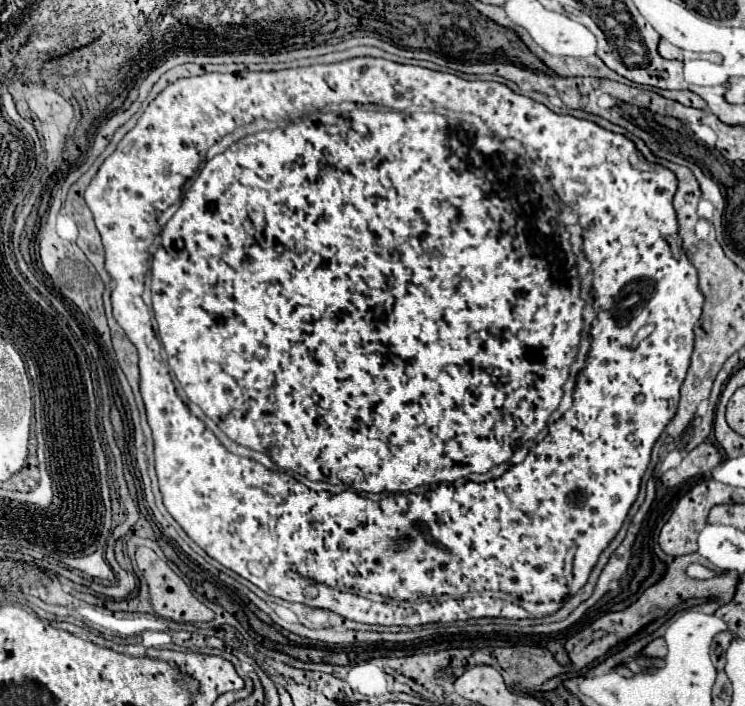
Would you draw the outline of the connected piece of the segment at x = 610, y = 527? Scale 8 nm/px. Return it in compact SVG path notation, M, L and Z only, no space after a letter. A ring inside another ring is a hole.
M352 58L352 60L346 60L346 62L338 62L338 64L318 64L318 66L308 66L308 68L290 68L290 70L278 70L278 72L246 72L246 74L242 74L242 76L236 76L236 74L216 74L216 72L212 72L212 74L202 74L202 76L194 76L194 78L180 78L180 80L176 80L176 82L174 82L174 84L170 84L170 86L168 86L168 88L166 88L166 90L162 90L162 92L160 92L160 94L158 94L158 96L156 96L156 98L154 98L154 100L152 100L152 102L150 102L150 104L148 104L148 108L146 108L146 110L144 110L144 114L142 114L142 116L140 116L140 120L138 120L138 122L136 122L136 126L134 126L134 128L132 128L132 130L130 130L130 132L128 132L128 134L126 134L126 136L124 136L124 138L122 138L122 142L120 142L120 144L118 144L118 148L116 148L116 150L114 150L114 152L112 152L112 154L110 154L110 156L108 156L108 158L106 158L106 160L104 160L104 164L102 164L102 166L100 166L100 170L98 170L98 174L96 174L96 176L94 176L94 180L92 180L92 182L90 182L90 186L88 186L88 190L86 190L86 194L84 194L84 198L86 198L86 204L88 204L88 208L90 208L90 212L92 212L92 214L94 214L94 220L96 220L96 228L98 228L98 232L100 232L100 236L102 236L102 244L104 244L104 250L106 250L106 270L108 270L108 274L110 274L110 276L112 276L112 278L114 278L114 280L116 280L116 286L114 286L114 290L112 290L112 306L114 306L114 318L116 318L116 322L118 322L118 324L120 324L120 326L122 326L122 328L124 328L124 332L126 332L126 336L128 336L128 338L130 338L130 342L132 342L132 344L134 344L134 346L136 346L136 350L138 350L138 356L140 356L140 378L142 378L142 382L140 382L140 392L142 392L142 398L144 398L144 404L146 404L146 414L148 414L148 424L150 424L150 428L152 428L152 434L154 434L154 454L156 454L156 474L158 474L158 482L160 482L160 492L162 492L162 496L164 496L164 506L166 506L166 510L168 510L168 512L170 512L170 516L172 516L172 518L174 518L174 520L176 520L176 522L178 522L178 524L180 524L180 526L182 526L182 530L184 530L184 532L186 532L186 534L188 534L188 536L190 536L190 538L192 538L192 540L194 540L194 542L196 542L196 544L198 544L198 546L200 546L200 548L202 548L202 550L204 550L204 552L206 552L206 554L208 554L208 556L212 556L212 558L214 558L214 560L216 560L216 562L220 562L220 564L222 564L222 566L226 566L226 568L230 568L230 570L232 570L232 572L236 572L236 574L240 574L240 576L242 576L242 578L246 578L246 580L250 580L250 582L252 582L252 584L256 584L256 586L258 586L258 588L260 588L260 590L264 590L264 592L266 592L266 594L270 594L270 596L276 596L276 598L282 598L282 600L288 600L288 602L302 602L302 604L306 604L306 606L312 606L312 608L326 608L326 610L332 610L332 612L336 612L336 614L340 614L340 616L344 616L344 618L348 618L348 620L354 620L354 622L364 622L364 624L380 624L380 626L420 626L420 624L430 624L430 622L456 622L456 620L470 620L470 618L516 618L516 620L518 620L518 618L530 618L530 614L528 614L528 612L526 612L526 610L524 610L524 608L520 608L520 606L518 606L518 604L514 604L514 602L512 602L512 598L516 598L516 600L526 600L526 602L532 602L532 604L540 604L540 602L550 602L550 600L552 600L552 602L562 602L562 600L564 600L564 598L566 598L566 596L568 596L568 594L570 594L570 590L568 590L568 586L566 586L566 576L564 576L564 558L566 558L566 554L568 554L568 552L570 552L570 550L574 550L574 568L572 568L572 576L574 576L574 586L576 586L576 590L578 590L578 588L582 588L582 586L584 586L584 584L586 584L586 580L588 580L588 576L590 576L590 572L592 572L592 568L594 568L594 566L596 566L596 562L598 562L598 556L600 556L600 554L602 554L602 552L604 552L604 548L606 548L606 546L608 546L608 544L610 544L610 542L612 542L612 540L614 540L614 536L616 536L616 534L618 534L618 530L620 530L620 528L622 528L622 522L624 522L624 518L626 518L626 514L628 514L628 510L630 510L630 508L632 508L632 504L634 504L634 500L636 500L636 496L638 496L638 490L640 490L640 482L642 482L642 476L644 476L644 472L646 472L646 468L648 468L648 462L650 462L650 452L652 452L652 446L654 446L654 442L656 442L656 440L658 440L658 436L660 436L660 434L662 434L662 430L664 430L664 428L666 428L666 424L668 424L668 422L670 422L670 420L672 420L672 416L674 416L674 412L676 412L676 408L678 408L678 394L680 394L680 386L682 386L682 380L684 380L684 376L686 376L686 370L688 370L688 366L690 366L690 356L692 356L692 346L694 346L694 332L692 332L692 330L694 330L694 324L696 324L696 322L698 322L698 318L700 318L700 314L702 314L702 302L704 302L704 296L702 296L702 292L700 292L700 288L698 288L698 272L696 272L696 268L694 268L694 266L692 266L692 264L690 264L690 260L688 260L688 258L686 258L686 254L684 254L684 250L682 250L682 238L680 238L680 236L678 236L678 224L676 224L676 212L674 212L674 208L672 208L672 198L674 198L674 192L676 192L676 182L678 182L678 180L676 180L676 176L674 176L674 174L672 174L672 172L670 172L670 170L666 170L666 168L662 168L662 166L654 166L654 164L648 164L648 162L646 162L646 160L644 160L644 158L642 158L642 156L640 156L640 152L638 152L638 150L636 150L636 146L634 146L634 144L632 144L632 142L630 142L630 140L628 140L628 138L624 138L624 136L622 136L622 134L614 134L614 132L608 132L608 130L604 130L604 128L600 128L600 126L598 126L598 124L594 124L594 122L588 122L588 120L580 120L580 118L574 118L574 116L562 116L562 114L554 114L554 112L552 112L552 110L548 110L548 108L546 108L546 106L544 106L544 104L538 104L538 102L534 102L534 100L532 100L532 98L528 98L528 96L520 96L520 94L514 94L514 92L512 92L512 90L510 90L510 88L508 88L508 86L504 86L504 84L496 84L496 82L470 82L470 80L464 80L464 78L458 78L458 76L454 76L454 74L448 74L448 72L434 72L434 70L428 70L428 68L420 68L420 66L410 66L410 64L408 64L408 66L404 66L404 64L396 64L396 62L388 62L388 60L382 60L382 58ZM346 106L350 106L350 107L352 107L352 109L351 109L351 110L350 110L350 111L349 111L349 112L346 112ZM446 110L450 110L450 112L466 112L466 114L475 114L475 115L476 115L476 116L478 116L478 117L480 117L480 118L482 118L482 120L484 120L484 124L486 124L486 126L488 126L488 132L492 132L492 134L494 134L494 136L496 136L496 138L488 138L488 136L478 136L478 134L476 134L476 130L474 130L474 126L466 126L466 124L460 124L460 122L458 122L458 120L452 120L452 118L448 118L448 117L447 117L447 116L446 116L446 115L447 115L447 114L446 114L446 113L445 113L445 111L446 111ZM256 118L266 118L266 120L268 120L268 122L276 122L276 120L294 120L294 122L292 122L292 124L290 124L290 126L288 126L288 128L285 128L285 127L286 127L286 126L287 126L287 125L288 125L288 124L289 124L289 122L284 122L284 123L281 123L281 124L278 124L278 127L280 127L280 128L276 128L276 130L272 130L272 132L258 132L258 134L254 134L254 133L255 133L255 132L257 132L257 130L256 130L256 129L254 129L254 132L253 132L253 131L252 131L252 132L251 132L251 128L248 128L248 127L247 127L247 129L244 129L244 128L243 128L243 127L244 127L244 126L245 126L245 125L248 125L248 124L251 124L251 123L252 123L252 122L254 122L254 120L256 120ZM504 138L516 138L516 140L520 140L520 142L522 142L522 144L524 144L524 148L526 148L526 152L528 152L528 156L530 156L530 158L532 158L532 160L536 160L536 162L538 162L538 164L540 164L540 166L544 166L544 164L546 164L546 166L548 166L548 164L550 164L550 168L548 168L548 170L550 170L550 178L548 178L548 182L550 182L550 184L552 184L552 188L554 188L554 190L556 190L556 192L558 192L558 198L560 198L560 202L562 202L562 204L564 204L564 207L563 207L563 208L562 208L562 209L561 209L561 211L560 211L560 213L563 213L563 214L564 214L564 215L563 215L563 218L564 218L564 217L565 217L565 218L567 218L567 219L566 219L566 221L565 221L565 223L567 223L567 224L568 224L568 230L566 230L566 226L562 226L562 224L558 224L558 218L556 218L556 216L558 216L558 208L554 208L554 204L552 204L552 200L550 200L550 198L548 198L548 196L546 196L546 194L544 194L544 192L542 192L542 188L540 188L540 186L538 186L538 182L536 182L536 180L534 180L534 178L532 178L532 174L530 174L530 172L528 172L528 168L526 168L526 166L512 166L512 160L510 160L510 166L508 166L508 160L506 160L506 156L504 156L504 154L502 154L502 140L504 140ZM212 144L216 144L216 145L225 145L225 147L226 147L226 152L224 152L224 154L220 154L220 153L223 153L223 152L219 152L219 150L211 150L211 148L210 148L210 146L212 146ZM211 158L212 158L212 160L210 160L210 162L206 162L206 166L204 166L204 170L202 170L202 172L200 172L200 176L198 176L198 178L196 178L196 180L194 180L194 182L192 182L192 186L190 186L190 188L188 188L188 192L186 192L186 194L184 194L184 200L182 200L182 204L180 204L180 208L178 208L178 210L176 210L176 214L174 214L174 216L172 216L172 220L170 220L170 222L168 222L168 224L166 224L166 226L164 226L164 228L162 228L162 248L159 248L159 247L160 247L160 246L161 246L161 237L160 237L160 236L157 236L157 237L156 237L156 238L155 238L155 239L154 239L154 234L160 234L160 230L158 230L158 216L160 216L160 214L162 214L162 212L164 212L164 210L166 210L166 208L168 208L168 206L172 206L172 204L176 204L176 202L180 202L180 194L182 194L182 186L184 186L184 182L186 182L186 180L188 180L188 178L190 178L190 176L194 176L194 172L196 172L196 168L198 168L198 166L200 166L200 160L209 160L209 159L211 159ZM512 196L520 196L520 206L522 206L522 208L520 208L520 214L522 214L522 220L520 220L520 216L516 216L516 208L512 208L512 204L508 204L508 200L510 200L510 198L512 198ZM155 252L156 252L156 256L154 256L154 260L152 260L152 299L151 299L151 284L150 284L150 282L151 282L151 279L150 279L150 278L151 278L151 276L148 276L148 274L149 274L149 271L150 271L150 254L151 254L151 255L154 255L154 253L155 253ZM582 310L584 310L584 313L583 313L583 319L584 319L584 320L585 320L585 321L584 321L584 325L583 325L583 329L584 329L584 330L585 330L585 331L588 331L588 335L586 335L586 336L584 336L584 337L582 337L582 339L581 339L581 341L580 341L580 336L582 336ZM648 324L654 324L654 332L652 332L652 334L650 334L650 336L648 336L648 340L644 340L644 342L640 342L640 344L638 344L638 348L636 348L636 350L630 350L630 348L628 348L628 346L630 346L630 342L632 342L632 336L634 336L634 334L636 334L636 332L638 332L638 330L640 330L640 328L642 328L642 326L648 326ZM172 370L174 370L174 374L176 374L176 378L178 378L178 380L180 380L180 384L182 384L182 386L184 386L184 392L179 392L179 395L181 395L181 396L178 396L178 392L176 392L176 388L174 388L174 382L172 382ZM552 412L554 412L554 416L556 416L556 418L560 418L560 416L562 416L562 414L564 414L564 416L562 416L562 420L558 420L558 422L556 422L556 424L550 424L550 426L548 426L548 431L547 431L547 429L544 429L544 428L546 428L546 420L548 420L548 416L550 416L550 414L552 414ZM533 442L538 442L538 444L534 444L534 446L532 446L532 448L536 448L536 458L534 458L534 460L532 460L532 458L528 458L528 460L524 460L524 459L525 459L525 457L526 457L526 456L527 456L527 454L528 454L528 452L529 452L529 448L526 448L526 447L529 447L529 446L524 446L524 445L532 445L532 444L533 444ZM287 470L292 470L292 472L298 472L298 474L302 474L302 476L306 476L306 478L308 478L308 480L326 480L326 482L330 482L330 484L336 484L336 486L338 486L338 484L342 484L342 486L346 486L346 490L344 490L344 492L338 492L338 494L332 494L332 492L314 492L314 490L310 490L310 488L308 488L308 486L304 486L304 484L302 484L302 482L299 482L299 481L298 481L298 480L296 480L296 478L292 478L292 475L290 475L290 474L288 474L288 472L287 472ZM430 484L440 484L440 486L434 486L434 487L432 487L432 488L431 488L431 489L429 489L429 490L428 490L428 491L426 491L426 492L424 492L424 493L423 493L423 492L416 492L416 493L414 493L414 492L412 492L412 490L416 490L416 488L420 488L420 486L430 486ZM268 524L272 524L272 540L268 540Z

